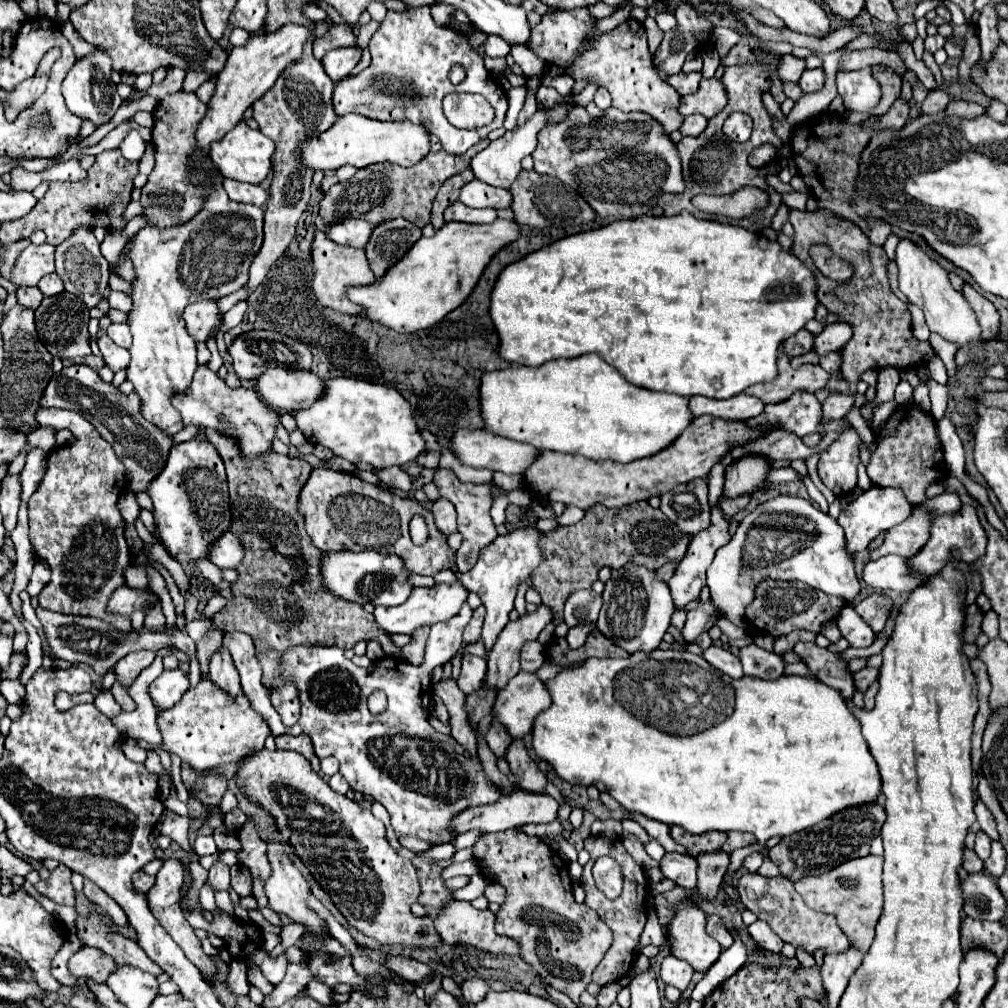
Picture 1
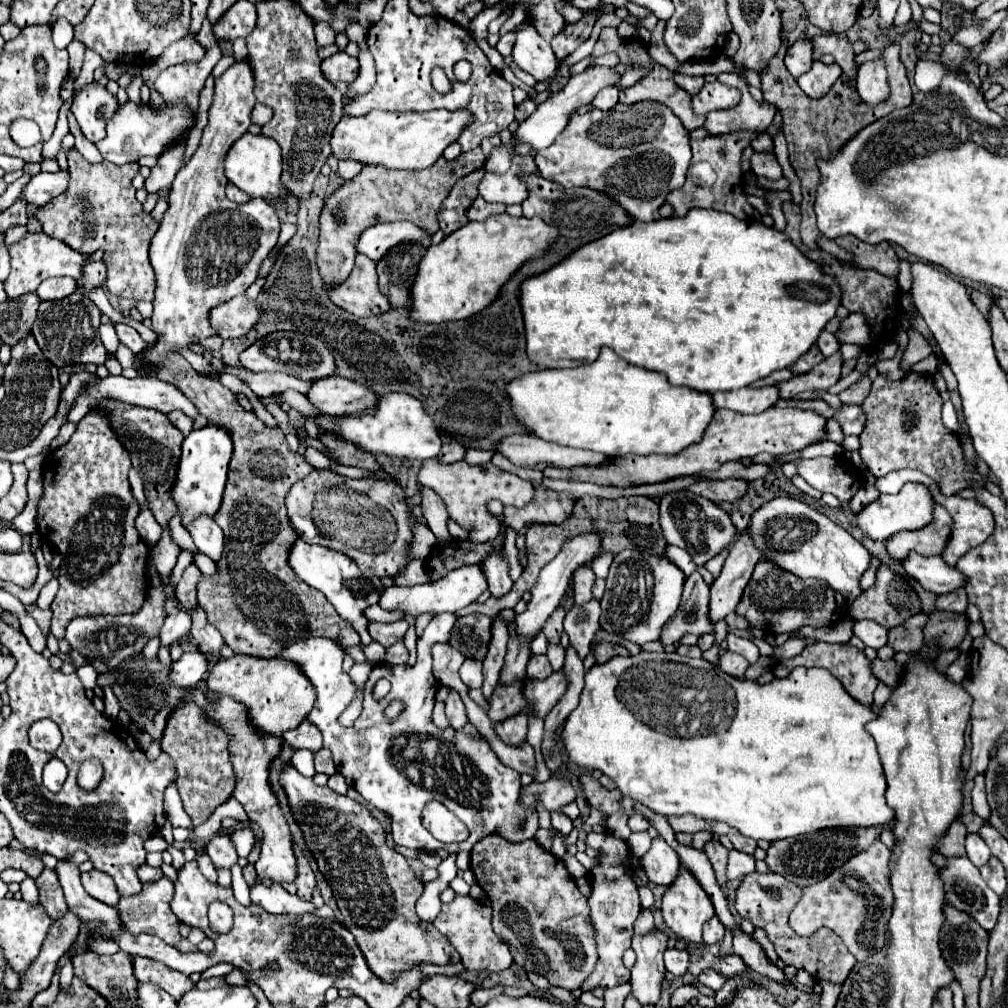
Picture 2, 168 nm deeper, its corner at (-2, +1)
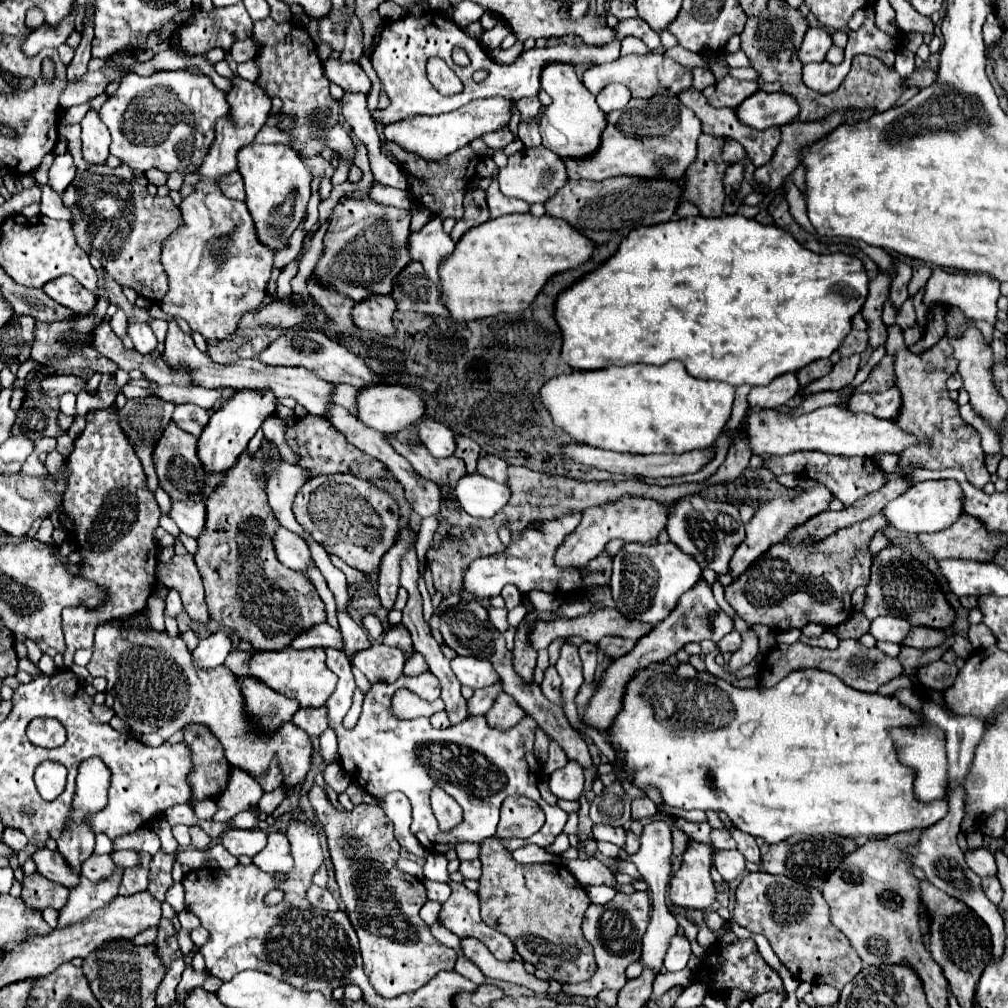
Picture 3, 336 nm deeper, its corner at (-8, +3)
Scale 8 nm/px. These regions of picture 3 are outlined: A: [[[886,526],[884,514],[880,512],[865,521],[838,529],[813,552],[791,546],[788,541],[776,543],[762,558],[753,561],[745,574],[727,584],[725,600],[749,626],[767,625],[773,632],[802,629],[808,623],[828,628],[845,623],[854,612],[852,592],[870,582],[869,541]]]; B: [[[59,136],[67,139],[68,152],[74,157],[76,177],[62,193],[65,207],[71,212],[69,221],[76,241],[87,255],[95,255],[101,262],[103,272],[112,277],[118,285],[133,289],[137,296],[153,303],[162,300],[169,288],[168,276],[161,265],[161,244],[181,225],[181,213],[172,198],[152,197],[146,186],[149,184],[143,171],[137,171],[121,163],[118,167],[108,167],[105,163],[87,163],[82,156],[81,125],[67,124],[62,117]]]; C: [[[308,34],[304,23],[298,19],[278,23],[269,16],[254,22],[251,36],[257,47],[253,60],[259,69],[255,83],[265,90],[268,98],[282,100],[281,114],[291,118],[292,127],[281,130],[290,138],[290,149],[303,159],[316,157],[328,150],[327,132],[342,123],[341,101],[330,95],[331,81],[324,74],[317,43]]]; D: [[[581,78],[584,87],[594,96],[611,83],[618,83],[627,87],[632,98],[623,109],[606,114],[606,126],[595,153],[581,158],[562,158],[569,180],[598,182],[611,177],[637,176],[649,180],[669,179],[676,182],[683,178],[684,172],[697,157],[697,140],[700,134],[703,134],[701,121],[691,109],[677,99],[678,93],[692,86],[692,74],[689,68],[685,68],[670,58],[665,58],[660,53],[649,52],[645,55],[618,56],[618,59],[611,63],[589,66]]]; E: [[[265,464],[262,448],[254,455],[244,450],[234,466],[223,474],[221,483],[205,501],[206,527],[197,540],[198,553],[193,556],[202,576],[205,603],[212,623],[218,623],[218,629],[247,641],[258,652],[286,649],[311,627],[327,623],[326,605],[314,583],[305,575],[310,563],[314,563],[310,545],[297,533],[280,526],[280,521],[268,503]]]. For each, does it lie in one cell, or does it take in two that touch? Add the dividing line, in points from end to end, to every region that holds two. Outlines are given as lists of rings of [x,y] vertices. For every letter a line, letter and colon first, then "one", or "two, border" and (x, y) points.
A: one
B: one
C: one
D: two, border (676, 96), (653, 94), (647, 98), (632, 98)
E: two, border (279, 525), (273, 534), (273, 547), (277, 559), (293, 570), (304, 572)

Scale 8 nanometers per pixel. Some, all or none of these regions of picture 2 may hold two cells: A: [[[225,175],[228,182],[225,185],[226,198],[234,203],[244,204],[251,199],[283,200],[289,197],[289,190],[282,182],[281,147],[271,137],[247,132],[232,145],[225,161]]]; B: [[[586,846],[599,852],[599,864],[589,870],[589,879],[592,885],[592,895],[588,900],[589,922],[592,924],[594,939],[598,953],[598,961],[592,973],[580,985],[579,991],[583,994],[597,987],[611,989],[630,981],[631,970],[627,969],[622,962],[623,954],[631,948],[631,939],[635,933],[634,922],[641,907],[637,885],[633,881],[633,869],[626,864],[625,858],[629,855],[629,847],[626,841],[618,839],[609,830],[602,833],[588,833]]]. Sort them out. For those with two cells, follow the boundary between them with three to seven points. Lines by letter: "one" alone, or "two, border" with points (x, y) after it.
A: two, border (228, 182), (231, 181), (251, 198)
B: one

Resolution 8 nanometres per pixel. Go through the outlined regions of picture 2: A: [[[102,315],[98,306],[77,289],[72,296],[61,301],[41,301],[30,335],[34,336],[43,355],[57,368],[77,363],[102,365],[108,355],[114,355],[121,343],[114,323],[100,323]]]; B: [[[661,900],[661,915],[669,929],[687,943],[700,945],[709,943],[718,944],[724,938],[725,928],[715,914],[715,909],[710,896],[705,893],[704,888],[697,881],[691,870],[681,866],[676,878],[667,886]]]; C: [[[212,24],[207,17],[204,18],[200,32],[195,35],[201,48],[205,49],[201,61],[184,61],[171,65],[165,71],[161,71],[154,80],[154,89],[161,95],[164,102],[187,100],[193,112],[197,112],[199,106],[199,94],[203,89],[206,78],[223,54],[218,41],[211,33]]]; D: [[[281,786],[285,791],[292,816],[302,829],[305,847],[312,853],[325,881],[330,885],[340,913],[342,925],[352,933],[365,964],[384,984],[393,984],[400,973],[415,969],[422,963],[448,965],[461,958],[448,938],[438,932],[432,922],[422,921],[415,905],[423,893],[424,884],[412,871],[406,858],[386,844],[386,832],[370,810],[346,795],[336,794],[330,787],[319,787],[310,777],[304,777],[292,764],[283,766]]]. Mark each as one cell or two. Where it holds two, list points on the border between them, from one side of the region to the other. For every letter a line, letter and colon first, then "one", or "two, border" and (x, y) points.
A: two, border (101, 324), (98, 328), (99, 336), (103, 347), (109, 354)
B: two, border (715, 914), (701, 928), (703, 943)
C: one
D: one

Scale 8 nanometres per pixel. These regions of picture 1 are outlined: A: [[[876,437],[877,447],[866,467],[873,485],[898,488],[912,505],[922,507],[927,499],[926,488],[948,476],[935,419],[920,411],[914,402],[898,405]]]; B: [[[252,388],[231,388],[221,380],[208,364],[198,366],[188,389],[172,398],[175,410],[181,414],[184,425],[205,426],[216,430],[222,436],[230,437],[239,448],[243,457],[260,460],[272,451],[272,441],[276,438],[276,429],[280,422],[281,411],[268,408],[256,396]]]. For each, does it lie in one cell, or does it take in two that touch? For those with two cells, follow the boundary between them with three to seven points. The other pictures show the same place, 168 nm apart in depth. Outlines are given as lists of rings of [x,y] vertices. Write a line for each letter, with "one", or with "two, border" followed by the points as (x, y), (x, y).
A: one
B: one

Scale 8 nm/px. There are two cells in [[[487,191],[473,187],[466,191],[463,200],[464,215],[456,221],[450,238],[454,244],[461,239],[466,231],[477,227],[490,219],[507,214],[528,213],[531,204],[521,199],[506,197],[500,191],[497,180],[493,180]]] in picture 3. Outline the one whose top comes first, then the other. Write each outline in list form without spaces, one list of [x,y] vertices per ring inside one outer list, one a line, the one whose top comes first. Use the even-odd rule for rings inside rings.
[[[497,180],[486,191],[486,202],[490,212],[490,218],[495,219],[501,215],[528,213],[531,204],[521,199],[506,197],[500,191]]]
[[[473,187],[466,191],[463,208],[462,219],[456,221],[452,233],[449,234],[454,244],[466,234],[466,231],[491,219],[486,202],[486,191],[480,187]]]

